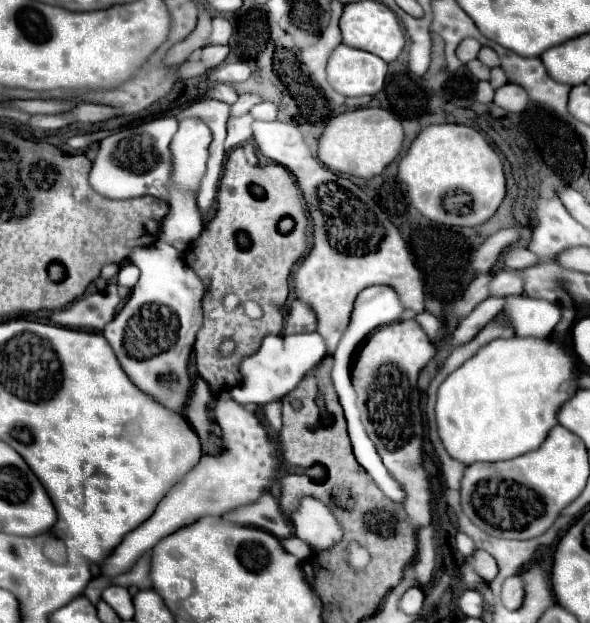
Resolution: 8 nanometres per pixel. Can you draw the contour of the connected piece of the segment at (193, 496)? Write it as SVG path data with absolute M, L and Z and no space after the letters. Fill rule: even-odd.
M218 396L216 400L214 418L222 428L222 454L202 456L194 470L190 470L182 478L182 482L174 484L174 488L158 504L156 512L142 526L126 534L126 538L114 550L114 554L110 554L106 562L102 562L102 576L114 578L128 572L144 552L152 550L162 538L174 534L182 526L194 524L202 516L222 516L234 508L252 504L270 490L274 476L280 468L280 460L264 422L236 400L222 396Z

